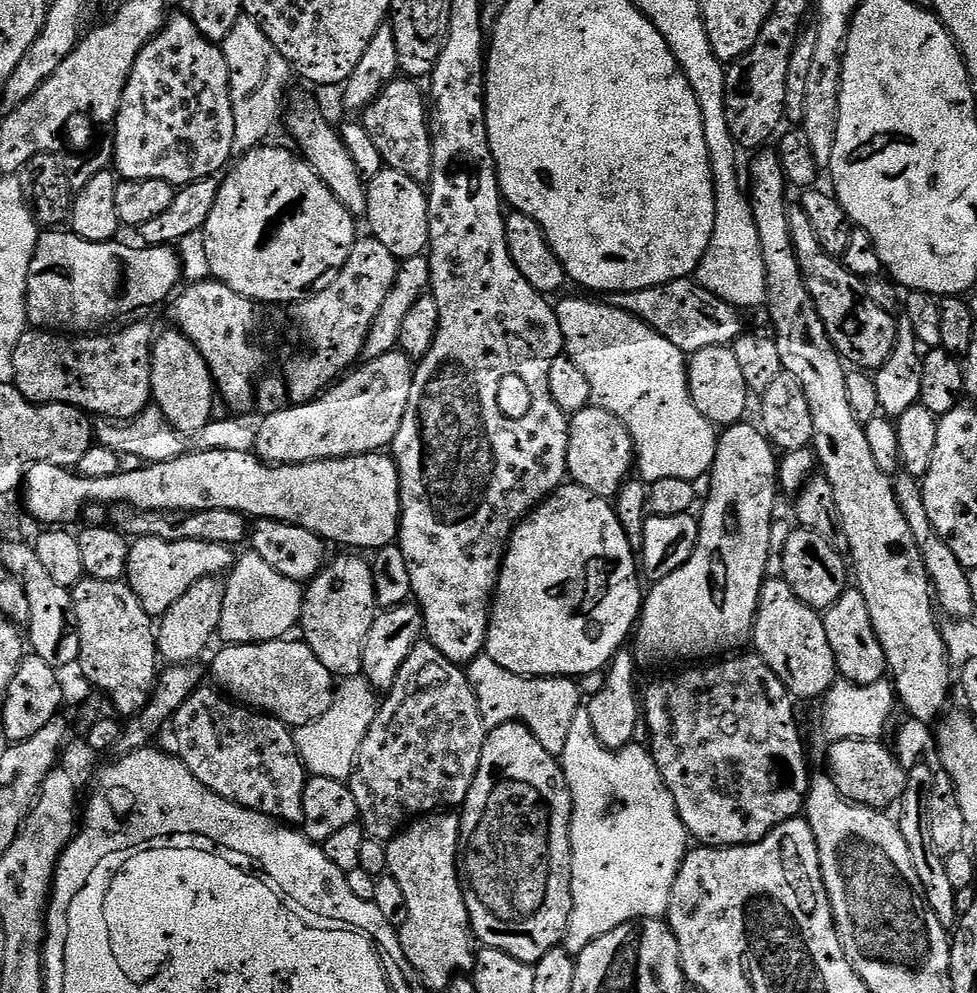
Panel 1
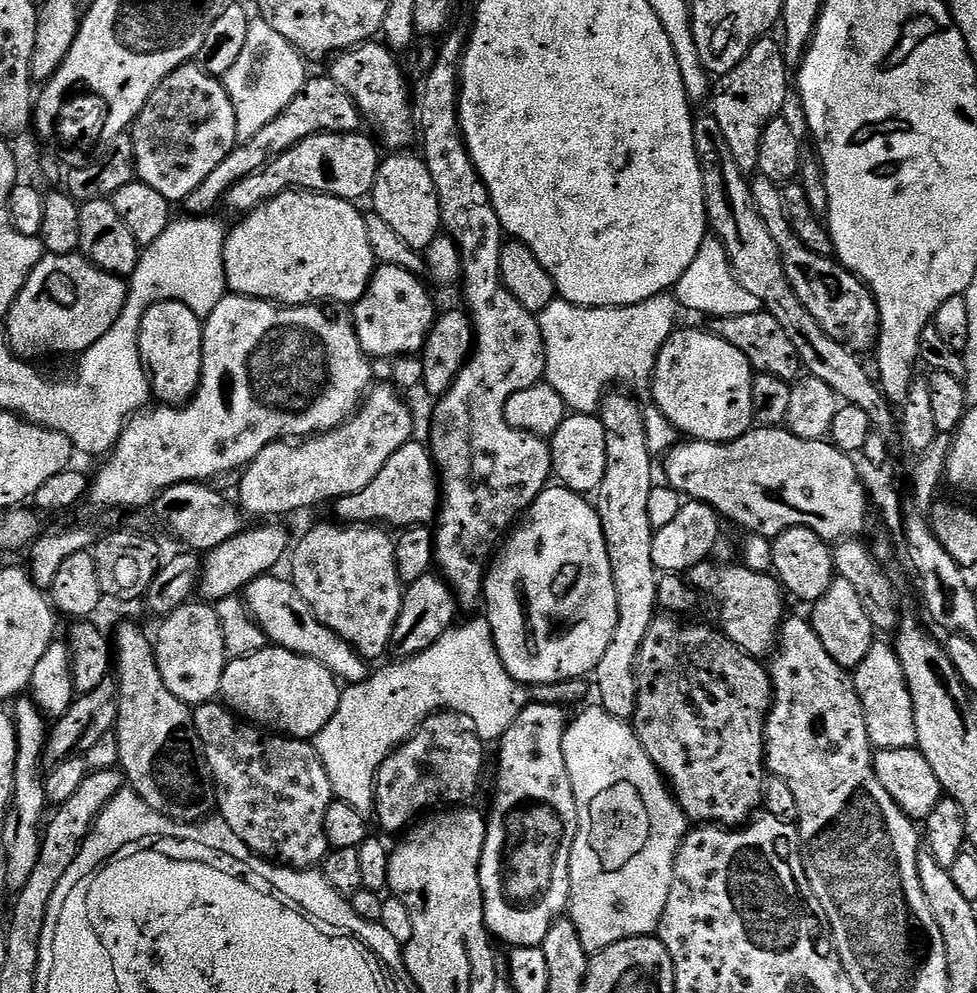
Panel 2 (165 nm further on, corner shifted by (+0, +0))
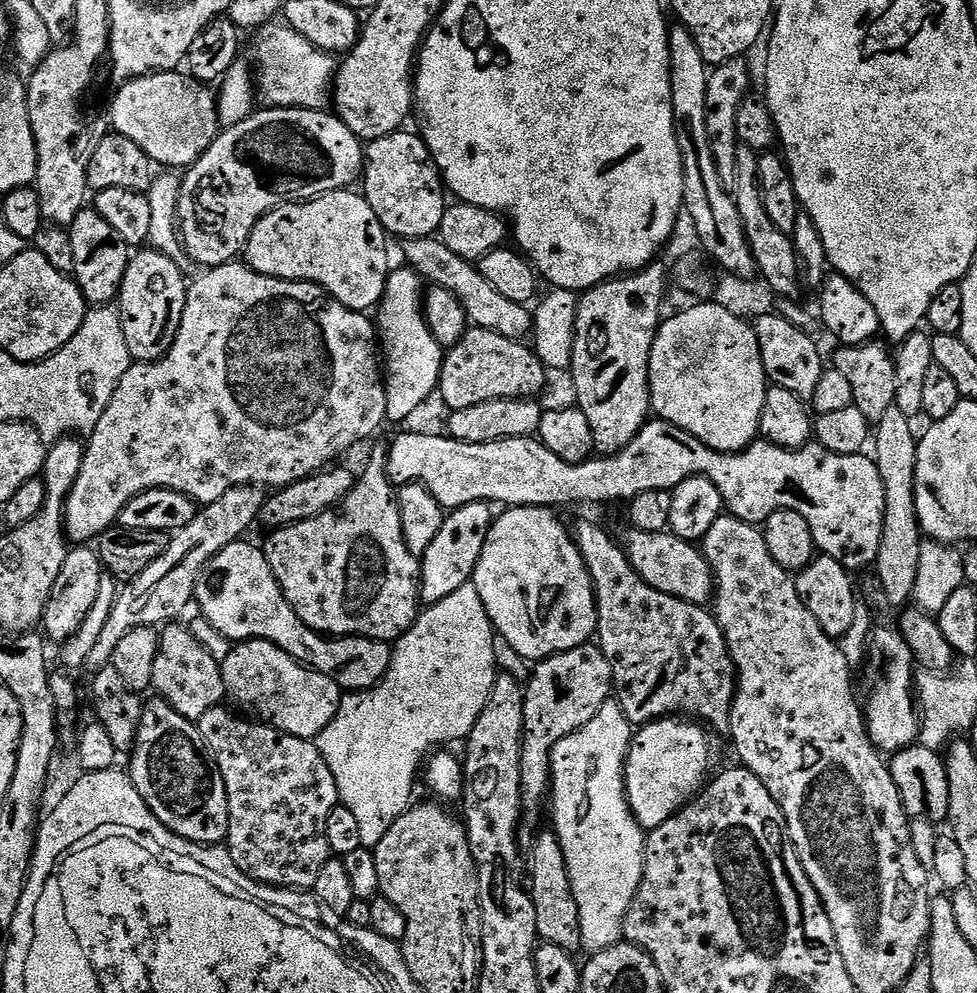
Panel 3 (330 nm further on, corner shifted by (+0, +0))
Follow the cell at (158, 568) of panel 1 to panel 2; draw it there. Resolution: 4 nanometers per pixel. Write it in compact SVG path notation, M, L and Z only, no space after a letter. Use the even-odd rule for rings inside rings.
M260 522L257 528L245 527L244 531L222 542L217 548L211 549L203 557L200 575L198 577L198 592L208 602L219 602L228 597L235 597L236 592L243 593L248 583L263 574L273 571L272 568L280 559L290 552L288 532L280 522Z

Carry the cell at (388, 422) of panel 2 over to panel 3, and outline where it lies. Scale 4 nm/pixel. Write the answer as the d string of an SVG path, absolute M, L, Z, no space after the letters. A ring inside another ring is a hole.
M259 486L226 490L218 502L203 505L197 511L194 522L190 526L182 526L182 530L171 533L172 541L166 546L166 554L158 558L158 562L150 562L142 574L127 581L119 589L114 610L110 610L110 618L106 626L102 626L102 635L98 637L94 650L90 650L88 664L93 669L103 668L109 663L118 642L130 630L164 626L169 622L181 619L180 615L193 603L196 594L196 583L204 573L204 567L226 546L245 535L244 531L253 523L257 523L260 511L266 499L265 489Z

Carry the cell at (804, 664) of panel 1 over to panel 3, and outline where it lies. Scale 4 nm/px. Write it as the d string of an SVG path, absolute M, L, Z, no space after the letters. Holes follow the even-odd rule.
M629 531L626 551L632 569L640 575L654 590L682 598L691 604L707 605L714 596L714 573L704 557L703 551L695 543L667 532Z

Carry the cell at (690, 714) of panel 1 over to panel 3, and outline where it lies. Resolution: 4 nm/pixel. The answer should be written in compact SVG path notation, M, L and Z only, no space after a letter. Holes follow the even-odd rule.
M584 520L577 528L574 528L574 539L588 566L588 573L592 578L592 589L596 592L596 636L598 637L598 646L604 651L606 658L610 662L614 696L620 705L620 709L626 714L628 721L634 726L643 726L651 724L654 720L665 718L691 718L697 722L703 722L713 729L715 729L714 727L727 729L732 722L732 703L736 697L736 667L732 661L726 638L720 629L720 623L716 621L715 615L707 607L691 604L682 598L674 598L670 594L662 594L662 590L654 590L654 586L650 586L632 569L632 563L628 561L627 551L621 545L619 548L608 537L608 532L602 525L595 524L592 520Z

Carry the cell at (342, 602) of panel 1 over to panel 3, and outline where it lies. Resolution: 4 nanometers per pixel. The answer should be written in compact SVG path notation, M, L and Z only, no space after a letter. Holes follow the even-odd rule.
M383 447L381 449L376 448L372 452L372 461L369 462L368 469L362 474L359 473L356 484L350 490L350 494L346 494L346 498L341 504L331 508L328 512L323 512L318 518L289 524L286 528L277 528L269 535L272 537L268 541L263 541L264 557L270 562L270 570L274 570L274 578L278 578L278 582L284 585L288 593L290 606L294 606L298 618L302 618L302 622L306 626L310 626L314 631L327 634L332 638L364 636L367 640L382 640L385 642L399 640L401 636L406 634L406 630L412 628L413 622L416 621L416 617L422 611L420 602L420 561L406 546L406 538L402 534L400 507L396 501L397 495L397 489L388 476L388 453Z

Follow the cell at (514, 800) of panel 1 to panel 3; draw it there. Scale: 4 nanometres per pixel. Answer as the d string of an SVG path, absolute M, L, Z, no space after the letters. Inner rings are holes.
M589 642L574 650L559 652L535 665L524 690L524 745L522 746L522 798L524 814L521 837L528 838L541 827L540 800L547 801L552 787L552 751L562 738L574 734L613 695L612 667L604 651Z

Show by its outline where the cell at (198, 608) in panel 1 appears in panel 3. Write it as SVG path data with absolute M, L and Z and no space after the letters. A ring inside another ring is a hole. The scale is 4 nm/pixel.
M172 622L160 632L158 658L154 658L152 688L159 699L165 700L182 718L197 722L206 710L221 707L225 699L224 679L220 673L221 663L216 661L198 642L191 627Z

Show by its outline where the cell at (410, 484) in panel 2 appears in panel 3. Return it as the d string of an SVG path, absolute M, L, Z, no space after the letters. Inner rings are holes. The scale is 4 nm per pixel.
M652 418L642 426L640 433L621 452L600 454L591 460L583 460L580 464L571 464L562 458L558 458L558 454L550 451L539 438L530 436L506 438L505 440L495 440L494 442L486 442L485 444L471 444L470 442L454 440L447 434L431 436L428 432L404 432L393 442L392 448L389 447L387 449L387 453L388 476L392 479L393 485L421 484L422 486L426 486L426 490L430 490L430 494L434 494L434 498L445 510L461 508L467 504L493 502L492 500L497 500L500 506L511 506L514 508L552 508L553 506L557 506L556 504L608 504L611 500L631 502L638 494L642 494L646 490L666 490L667 492L671 492L673 488L678 487L682 482L686 482L686 478L707 476L710 482L714 482L714 486L718 486L718 494L722 494L725 509L731 515L737 516L742 522L760 526L770 518L770 514L774 514L778 510L794 510L798 514L802 514L802 518L806 518L806 522L810 522L810 534L814 534L814 542L817 549L823 555L834 558L843 568L857 570L856 568L864 568L867 564L868 567L875 565L878 558L878 546L882 542L882 526L884 525L884 511L886 510L886 490L882 486L882 474L878 474L878 466L875 459L868 454L858 456L834 454L830 450L823 448L821 444L815 442L809 442L802 448L783 448L763 438L757 438L753 440L750 447L744 448L740 452L716 452L710 446L706 446L706 442L698 442L698 438L694 438L694 434L686 434L686 430L682 430L670 422L659 418Z

